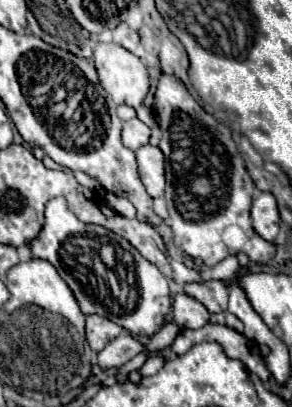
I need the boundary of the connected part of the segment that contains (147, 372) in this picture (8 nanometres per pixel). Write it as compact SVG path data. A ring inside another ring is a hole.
M153 354L147 358L147 362L141 366L141 374L143 376L153 376L155 372L159 372L165 364L165 358L161 354Z

